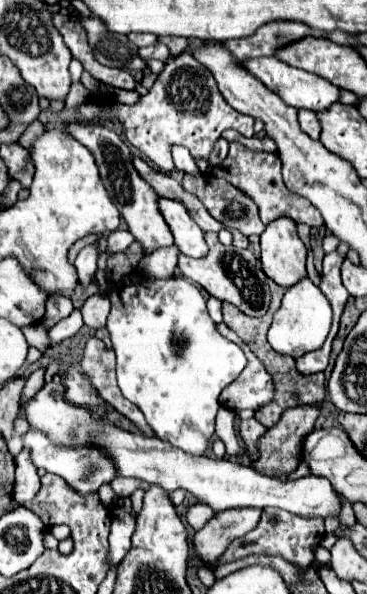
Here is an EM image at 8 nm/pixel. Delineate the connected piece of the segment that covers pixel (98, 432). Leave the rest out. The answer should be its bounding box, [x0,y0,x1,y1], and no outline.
[25,382,341,518]

